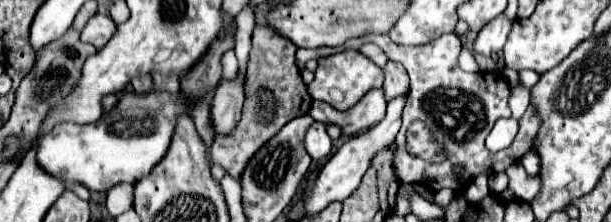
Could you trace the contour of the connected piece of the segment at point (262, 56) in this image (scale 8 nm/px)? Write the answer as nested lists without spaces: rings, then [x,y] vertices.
[[[256,25],[252,33],[252,49],[244,83],[246,99],[242,107],[242,119],[230,137],[218,137],[210,147],[210,161],[222,165],[234,179],[240,179],[242,169],[250,157],[268,139],[272,139],[294,117],[306,115],[312,105],[312,97],[308,95],[300,77],[300,69],[294,61],[296,49],[298,47],[290,39],[282,37],[276,29],[270,29],[270,25]]]

